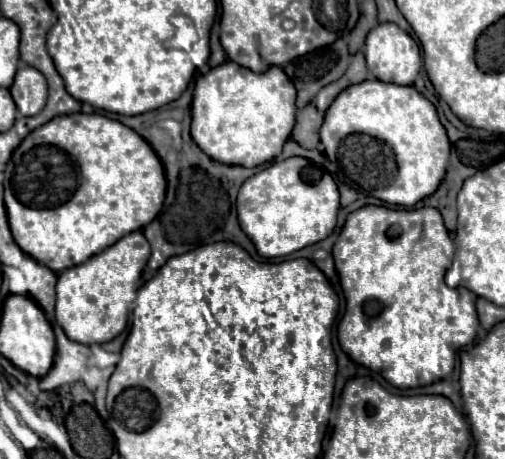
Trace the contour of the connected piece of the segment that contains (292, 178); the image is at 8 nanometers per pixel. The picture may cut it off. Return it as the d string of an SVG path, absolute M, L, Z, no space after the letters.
M303 157L275 161L249 177L237 197L241 229L251 237L261 257L285 257L307 245L323 241L337 225L339 191L327 171L319 171Z

